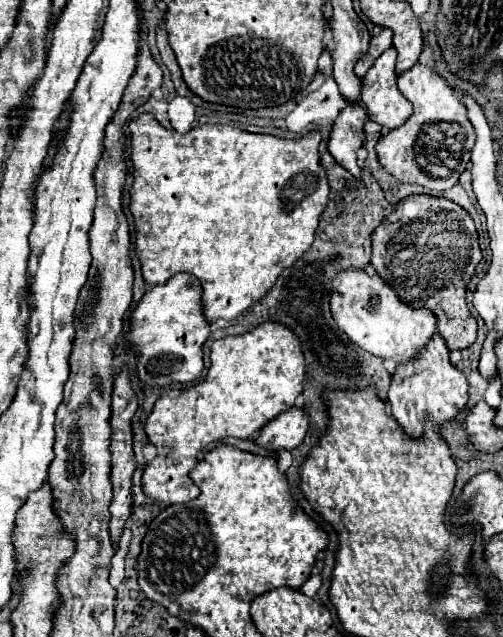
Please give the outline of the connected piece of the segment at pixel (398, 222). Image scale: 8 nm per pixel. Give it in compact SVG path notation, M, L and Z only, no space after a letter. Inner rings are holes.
M413 194L403 198L393 212L375 228L373 232L373 258L371 266L379 276L397 292L397 296L415 308L429 308L437 316L437 330L445 338L447 348L469 348L477 336L477 320L471 316L465 294L467 284L481 262L479 238L475 236L475 222L465 208L447 198L437 198L429 194Z

